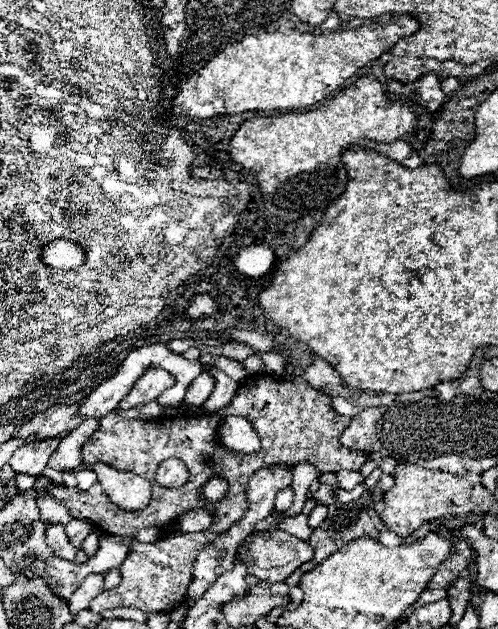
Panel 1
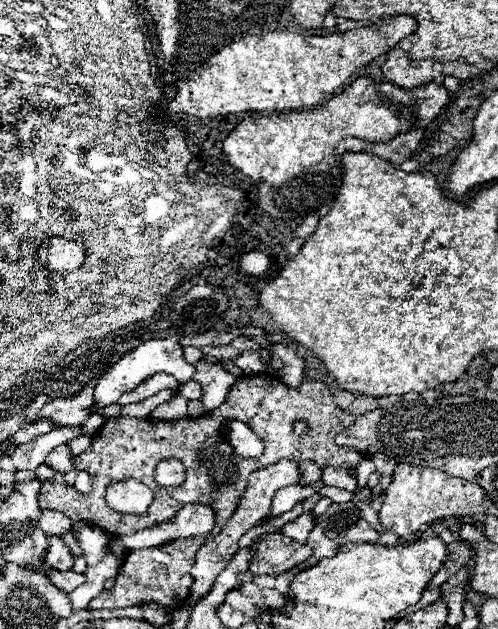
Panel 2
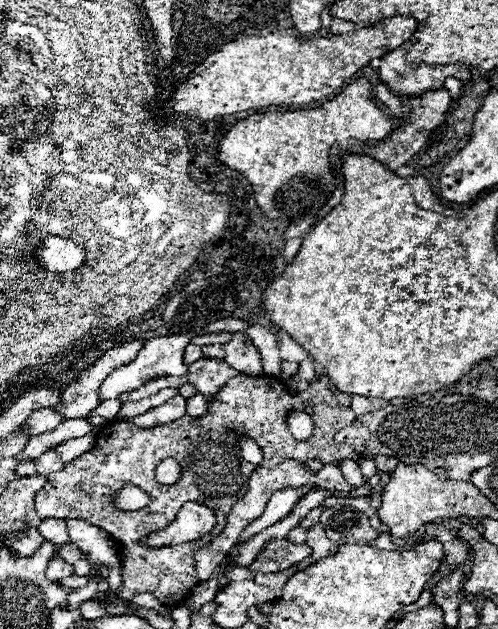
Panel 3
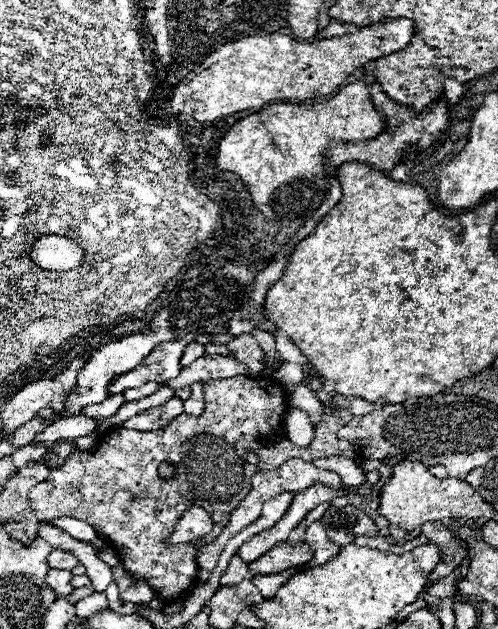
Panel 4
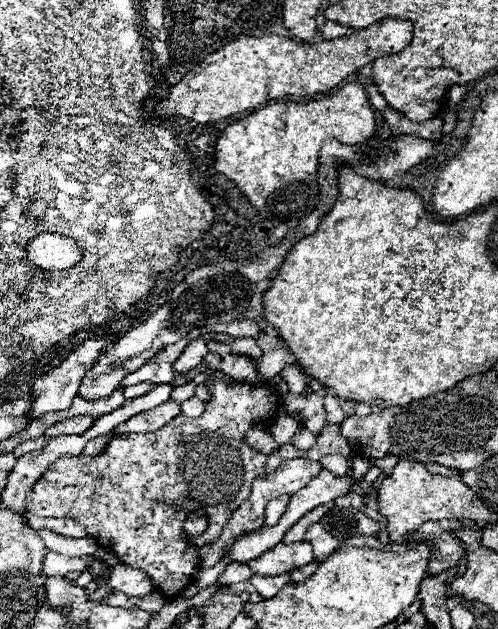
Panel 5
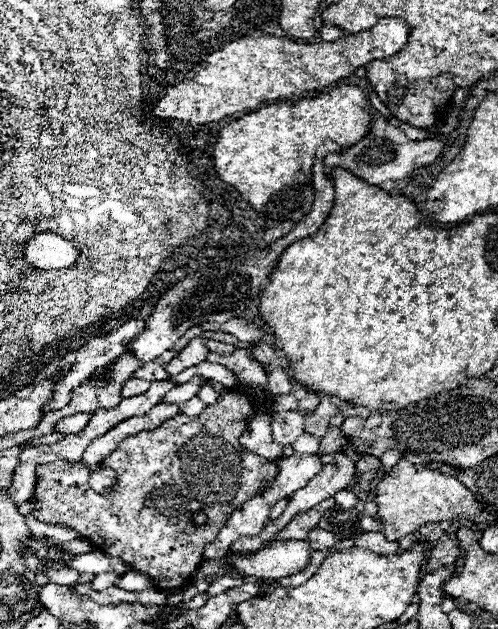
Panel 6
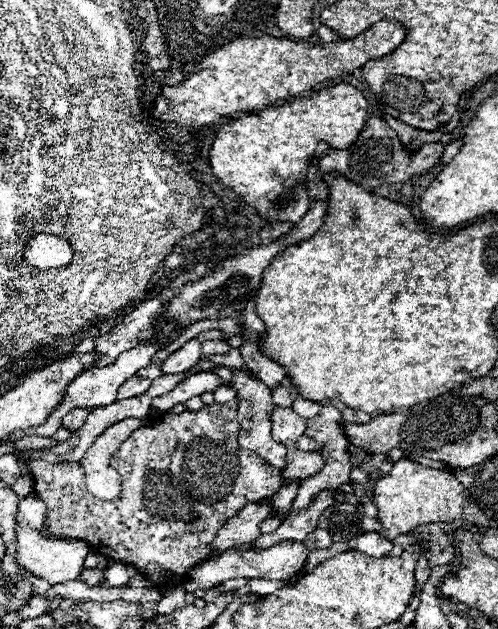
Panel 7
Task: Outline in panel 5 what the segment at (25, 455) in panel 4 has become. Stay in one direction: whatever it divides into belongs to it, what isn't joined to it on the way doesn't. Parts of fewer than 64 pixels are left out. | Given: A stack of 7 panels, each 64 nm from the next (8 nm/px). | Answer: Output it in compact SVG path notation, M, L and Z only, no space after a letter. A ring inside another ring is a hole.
M41 436L39 439L28 440L20 444L20 446L16 447L13 451L16 458L20 458L27 452L33 452L36 450L41 450L46 446L46 444L50 441L51 437Z

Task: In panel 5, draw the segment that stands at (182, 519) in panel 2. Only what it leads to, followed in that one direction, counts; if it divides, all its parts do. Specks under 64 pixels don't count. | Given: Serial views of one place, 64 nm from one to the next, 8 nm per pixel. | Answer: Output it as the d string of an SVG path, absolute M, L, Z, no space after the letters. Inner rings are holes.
M190 514L188 520L186 520L186 524L184 524L184 532L186 532L188 538L198 536L198 534L204 532L206 528L208 528L208 520L206 520L206 518L196 518L194 514Z

